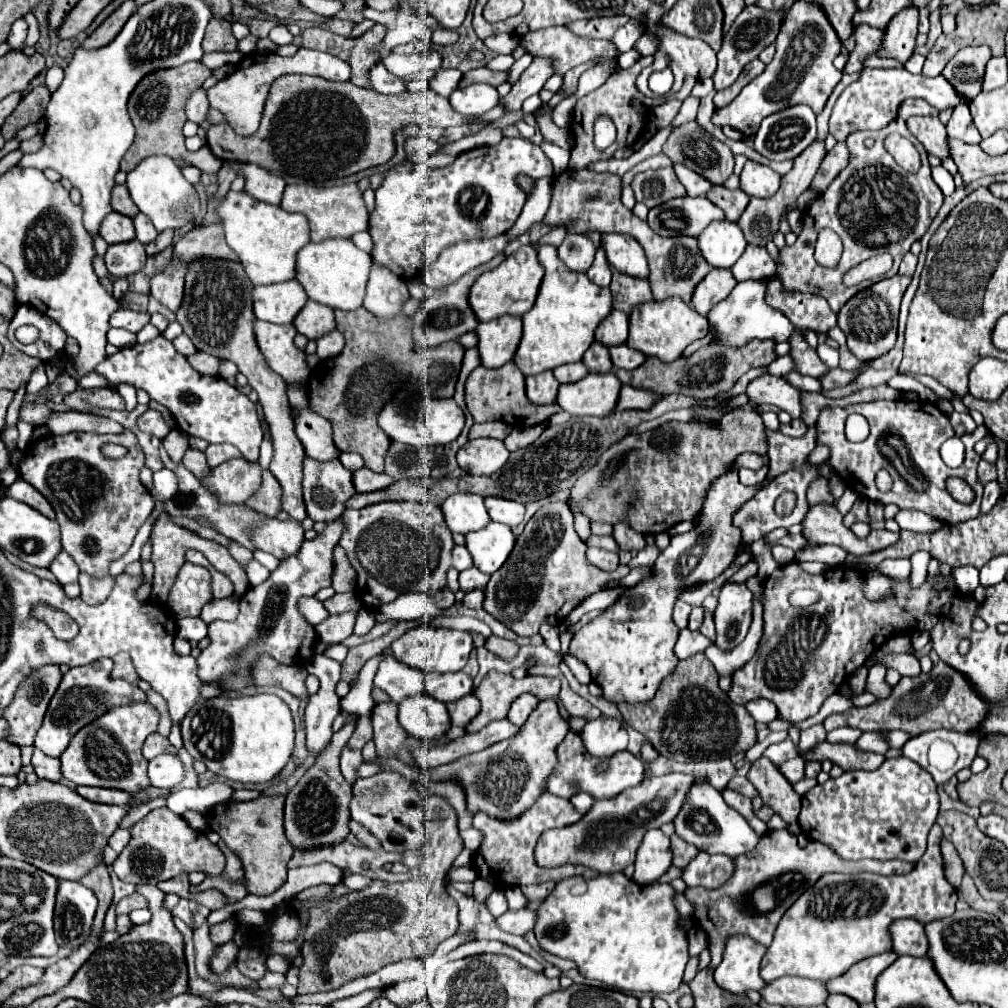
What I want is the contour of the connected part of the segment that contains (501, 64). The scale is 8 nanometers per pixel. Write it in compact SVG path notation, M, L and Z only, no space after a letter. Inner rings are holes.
M498 55L487 64L487 67L494 71L505 71L508 70L514 62L515 59L512 55Z

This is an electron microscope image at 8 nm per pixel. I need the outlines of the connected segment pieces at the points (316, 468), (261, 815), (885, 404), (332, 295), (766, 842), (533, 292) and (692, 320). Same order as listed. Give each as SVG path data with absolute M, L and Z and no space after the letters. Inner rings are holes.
M304 458L304 504L312 520L334 522L344 512L346 500L356 494L352 472L340 460L316 462Z
M260 796L250 802L234 802L228 800L214 810L210 810L208 824L212 830L216 830L222 840L234 850L242 862L244 862L244 876L246 886L250 894L256 896L268 896L276 892L286 882L286 864L292 858L294 848L290 846L290 840L284 834L282 826L282 814L284 814L284 798L266 798Z
M878 400L878 402L854 404L854 406L846 406L846 408L826 408L826 410L822 410L822 414L816 422L816 444L830 448L828 466L840 478L844 478L844 482L850 490L854 490L856 494L860 494L868 500L878 500L882 504L894 502L900 508L922 510L942 522L950 522L950 524L964 522L964 520L976 518L980 514L982 486L976 482L976 466L980 462L980 456L976 454L974 444L978 440L982 440L986 434L988 434L986 426L978 426L972 434L960 436L960 440L966 444L966 458L964 458L964 464L954 470L954 468L948 468L940 458L942 442L956 436L954 428L950 426L948 416L930 402ZM852 412L862 414L870 424L870 436L864 442L850 442L844 434L846 418ZM882 468L888 470L894 480L892 490L886 494L878 492L876 484L874 484L874 476ZM948 476L960 476L974 490L974 500L970 504L962 504L948 494L948 490L944 486L944 480Z
M330 238L320 244L310 242L296 256L296 280L304 286L308 298L334 310L358 310L362 306L370 270L370 254L356 248L352 240L342 238Z
M770 830L766 832L758 846L736 858L736 872L726 882L726 886L718 890L704 890L704 888L688 888L686 898L696 904L696 920L700 928L706 930L710 938L710 952L712 962L710 966L716 968L722 960L722 952L726 948L726 940L732 936L748 936L762 946L770 946L776 926L784 912L798 900L798 896L808 890L822 874L826 872L844 872L844 874L858 874L858 872L874 872L874 874L906 874L914 868L914 864L902 860L844 860L834 850L822 842L810 842L806 848L800 848L796 836L788 830Z
M528 242L526 246L520 246L514 254L510 254L504 264L500 264L496 270L482 274L474 286L470 288L470 304L476 308L478 320L494 320L504 314L524 316L536 302L540 284L544 278L544 268L538 260L538 248L534 242Z
M666 298L662 302L646 302L630 314L630 334L626 344L644 356L654 356L662 362L674 362L682 358L682 352L696 340L708 334L708 320L702 318L694 308L684 304L680 298Z

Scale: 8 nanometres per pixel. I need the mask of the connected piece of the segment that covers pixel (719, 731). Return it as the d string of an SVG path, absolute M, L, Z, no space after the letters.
M698 652L678 662L674 674L670 674L656 696L648 702L618 704L628 726L646 736L646 740L666 758L676 762L688 760L720 760L738 752L748 752L756 744L754 718L726 698L718 686L718 674L704 652Z

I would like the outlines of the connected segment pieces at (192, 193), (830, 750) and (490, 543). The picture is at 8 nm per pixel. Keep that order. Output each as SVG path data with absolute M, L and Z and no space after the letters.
M150 156L142 160L132 172L128 172L126 186L138 210L146 214L158 232L166 228L182 228L188 222L196 220L200 214L200 202L194 186L182 176L180 168L172 158L166 156Z
M820 742L812 750L800 752L806 760L826 760L830 758L834 764L842 766L844 770L874 770L880 768L884 762L882 754L870 754L870 752L860 752L854 750L852 744L830 744L830 742Z
M490 522L486 530L466 536L466 548L474 558L474 566L484 574L494 574L514 550L516 536L508 526Z

